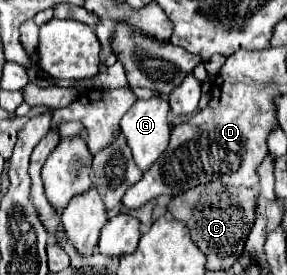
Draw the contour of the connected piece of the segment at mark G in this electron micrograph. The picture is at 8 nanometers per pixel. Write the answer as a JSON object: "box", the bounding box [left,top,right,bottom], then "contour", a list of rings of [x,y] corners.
{"box":[121,94,169,172],"contour":[[[163,94],[137,100],[121,120],[121,132],[133,150],[135,164],[145,172],[169,144],[169,102]]]}

